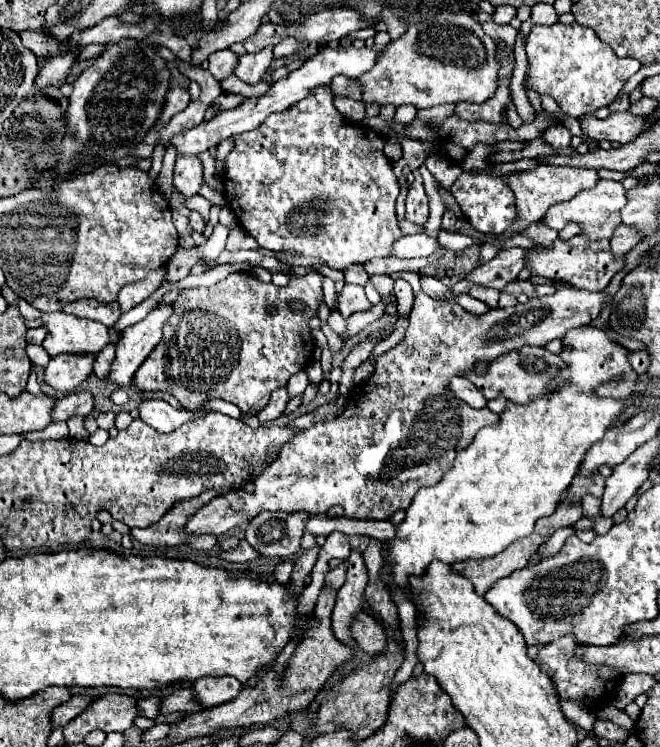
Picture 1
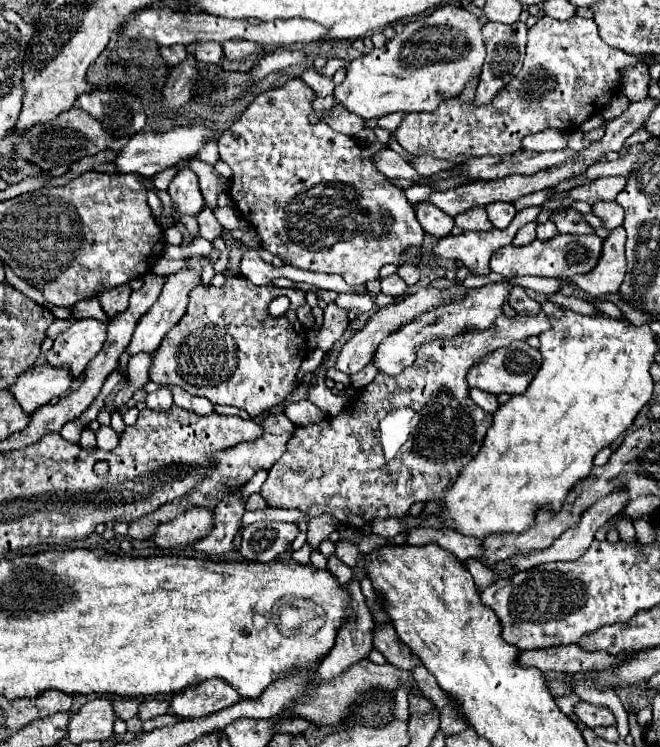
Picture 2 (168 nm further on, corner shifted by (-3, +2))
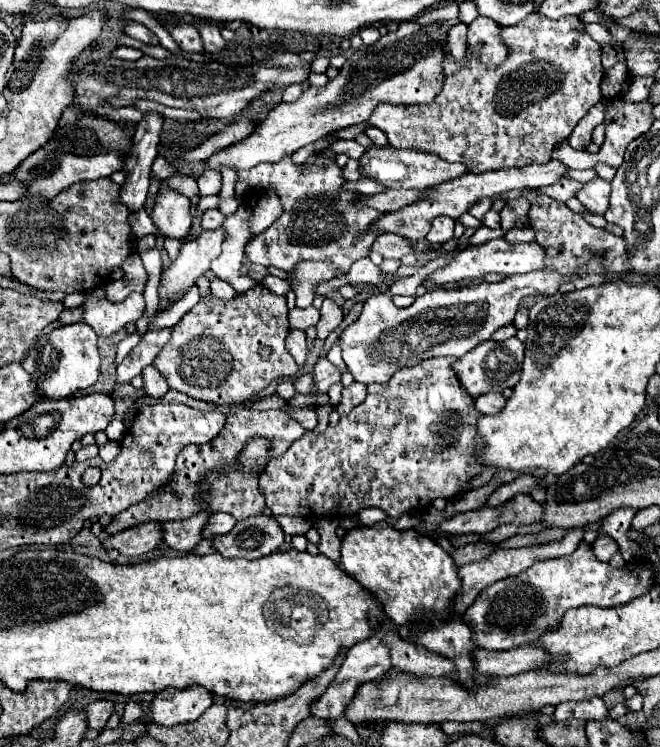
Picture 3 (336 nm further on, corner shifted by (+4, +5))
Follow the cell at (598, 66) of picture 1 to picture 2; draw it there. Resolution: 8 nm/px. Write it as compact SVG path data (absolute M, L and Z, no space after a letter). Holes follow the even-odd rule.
M541 17L529 29L521 73L489 105L475 107L455 97L441 103L433 113L411 113L395 131L397 141L411 155L431 155L437 159L449 159L459 153L473 157L515 153L521 149L525 135L545 129L577 131L587 117L603 111L609 99L619 93L621 75L637 63L635 55L609 47L599 37L593 19L571 17L557 21Z

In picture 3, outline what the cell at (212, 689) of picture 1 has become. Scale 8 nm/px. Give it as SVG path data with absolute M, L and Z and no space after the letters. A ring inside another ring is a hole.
M200 686L186 690L168 688L154 696L148 712L148 722L158 726L176 726L198 720L214 704L214 694Z

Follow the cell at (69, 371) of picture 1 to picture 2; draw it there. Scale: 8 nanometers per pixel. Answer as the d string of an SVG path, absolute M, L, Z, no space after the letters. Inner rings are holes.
M45 363L31 367L23 375L19 375L9 391L27 413L33 413L37 407L47 405L53 397L67 393L73 379L75 377L71 375L71 371L67 371L67 367L51 367L49 363Z

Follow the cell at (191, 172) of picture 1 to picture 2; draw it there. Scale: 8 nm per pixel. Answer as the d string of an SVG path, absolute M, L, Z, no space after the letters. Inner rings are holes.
M187 165L179 167L177 177L169 185L169 195L171 195L173 203L177 205L177 215L181 215L181 213L197 215L205 205L205 201L201 197L197 175Z

